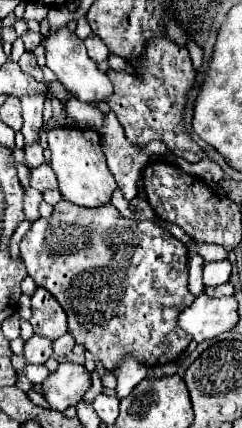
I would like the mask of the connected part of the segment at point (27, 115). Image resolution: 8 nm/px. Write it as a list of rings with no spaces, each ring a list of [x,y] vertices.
[[[24,96],[22,98],[22,118],[24,118],[22,134],[24,134],[26,146],[40,142],[40,130],[44,124],[42,104],[44,104],[44,96]]]

